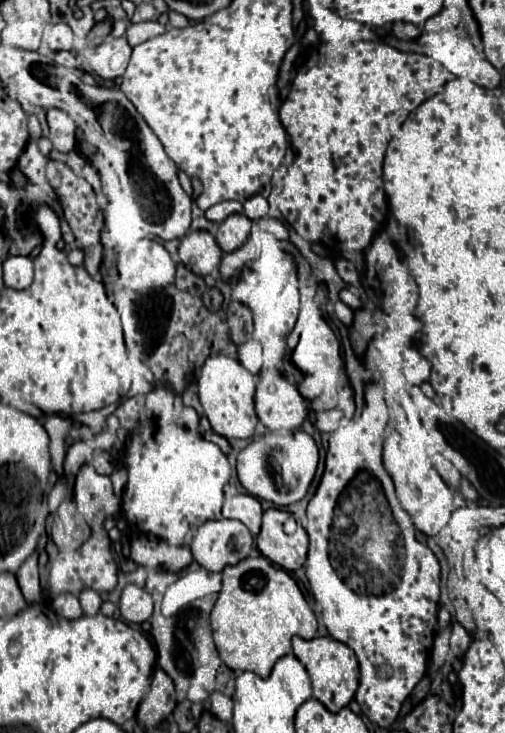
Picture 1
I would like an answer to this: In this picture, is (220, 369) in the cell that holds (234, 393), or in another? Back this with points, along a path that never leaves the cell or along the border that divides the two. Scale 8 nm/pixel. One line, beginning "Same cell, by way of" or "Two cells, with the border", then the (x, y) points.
Same cell, by way of (228, 391)

